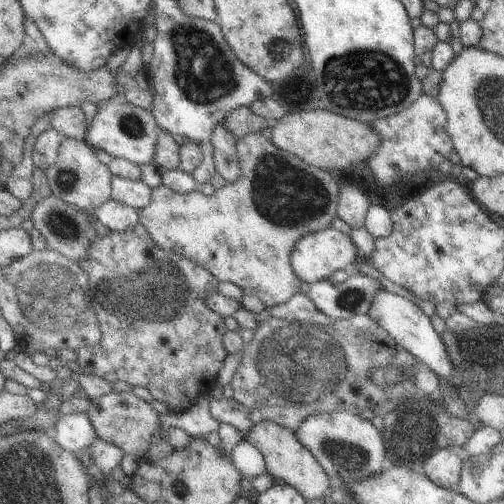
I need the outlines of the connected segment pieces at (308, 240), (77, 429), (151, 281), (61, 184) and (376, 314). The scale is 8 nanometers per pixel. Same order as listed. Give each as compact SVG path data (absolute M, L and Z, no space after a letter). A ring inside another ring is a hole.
M330 226L306 235L294 245L291 265L304 281L313 283L329 279L336 270L348 268L359 251L350 235Z
M87 411L64 415L51 430L52 438L67 451L77 453L97 438Z
M136 223L130 229L123 231L110 231L110 234L96 237L87 248L87 258L84 262L78 262L83 270L89 275L88 299L91 308L97 313L97 320L102 331L102 338L92 346L79 348L77 359L72 361L72 365L76 366L82 372L88 372L93 375L98 375L106 379L109 383L120 382L125 380L133 386L142 386L146 388L152 398L158 402L164 403L169 409L187 411L199 397L204 395L212 395L212 390L218 376L218 370L222 368L228 352L223 343L224 333L227 331L224 317L217 312L214 312L208 305L207 299L210 295L218 292L220 281L205 268L202 268L197 262L192 259L177 255L174 251L159 247L148 234L148 231L140 224Z
M62 138L57 161L45 172L48 186L57 199L77 206L82 211L94 214L95 210L111 198L113 174L96 153L84 142L73 138Z
M383 289L374 299L368 318L386 331L396 345L415 356L423 368L431 369L444 380L454 376L454 364L446 351L442 337L436 333L430 317L423 314L412 301Z

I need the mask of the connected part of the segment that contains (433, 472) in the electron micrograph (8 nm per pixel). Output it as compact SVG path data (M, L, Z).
M444 447L431 454L430 458L427 458L420 465L420 471L434 482L436 486L455 489L457 482L460 480L462 465L463 461L456 455L455 449Z

